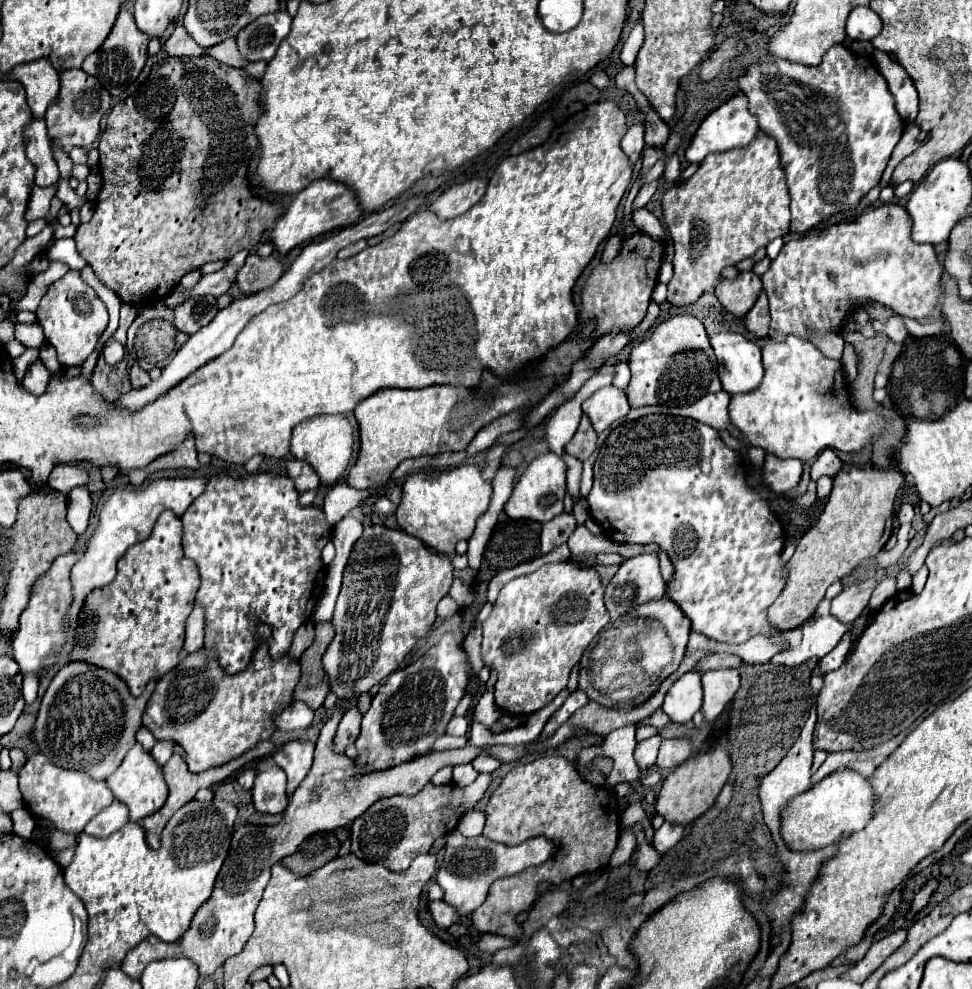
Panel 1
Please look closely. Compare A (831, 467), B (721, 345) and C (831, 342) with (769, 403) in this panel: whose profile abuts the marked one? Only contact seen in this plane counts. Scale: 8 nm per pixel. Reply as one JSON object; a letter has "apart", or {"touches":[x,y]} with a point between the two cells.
{"A":{"touches":[822,451]},"B":{"touches":[760,381]},"C":{"touches":[822,351]}}

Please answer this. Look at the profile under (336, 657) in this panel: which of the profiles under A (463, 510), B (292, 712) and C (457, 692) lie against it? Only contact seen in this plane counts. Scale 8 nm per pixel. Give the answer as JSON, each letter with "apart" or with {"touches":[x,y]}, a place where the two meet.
{"A":{"touches":[424,543]},"B":"apart","C":{"touches":[392,672]}}

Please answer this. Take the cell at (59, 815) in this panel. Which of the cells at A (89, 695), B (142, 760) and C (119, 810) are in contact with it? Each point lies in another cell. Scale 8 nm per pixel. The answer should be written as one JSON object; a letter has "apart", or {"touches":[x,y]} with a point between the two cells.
{"A":{"touches":[69,768]},"B":{"touches":[109,789]},"C":{"touches":[96,814]}}

